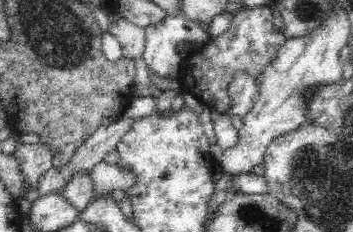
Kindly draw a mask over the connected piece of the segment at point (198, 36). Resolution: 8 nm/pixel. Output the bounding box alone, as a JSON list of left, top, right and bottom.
[143,16,209,81]

